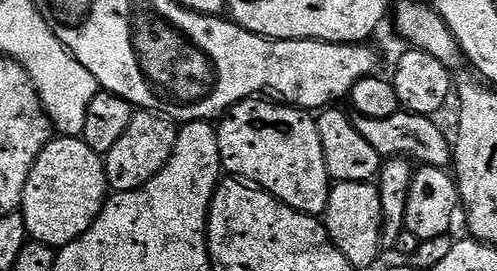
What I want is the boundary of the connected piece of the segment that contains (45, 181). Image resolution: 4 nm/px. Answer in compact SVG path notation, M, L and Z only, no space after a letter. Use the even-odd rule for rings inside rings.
M53 137L52 141L46 144L46 148L42 148L38 160L34 160L34 168L30 168L30 176L26 180L22 213L26 220L29 239L53 248L69 246L87 232L90 224L94 224L94 220L109 197L110 187L108 174L104 170L104 158L90 149L84 143L83 137Z

